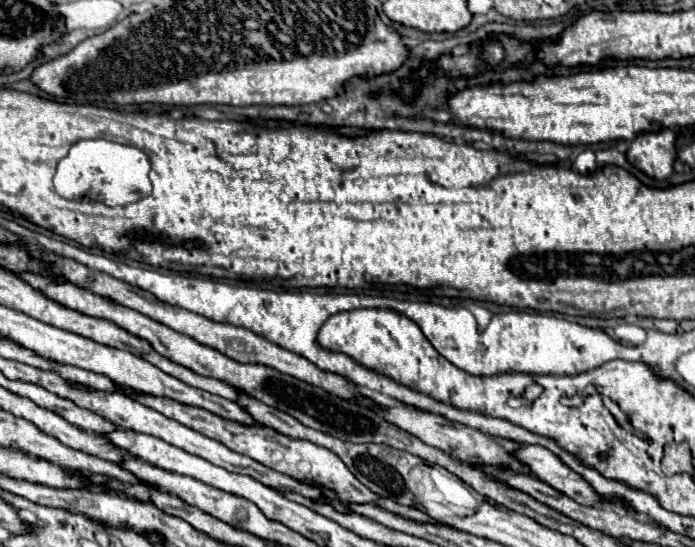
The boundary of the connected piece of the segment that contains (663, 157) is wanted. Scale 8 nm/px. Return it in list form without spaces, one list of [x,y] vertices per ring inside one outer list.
[[[660,128],[658,132],[642,132],[636,136],[626,152],[628,162],[634,160],[634,166],[644,174],[666,180],[672,174],[672,164],[676,160],[674,148],[676,132],[670,128]]]

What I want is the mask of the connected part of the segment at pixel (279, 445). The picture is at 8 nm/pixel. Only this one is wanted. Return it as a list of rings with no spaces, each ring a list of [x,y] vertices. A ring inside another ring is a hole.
[[[126,388],[128,396],[138,400],[140,404],[148,406],[148,408],[154,408],[158,412],[162,412],[164,416],[168,418],[174,418],[178,420],[180,424],[208,436],[208,438],[214,438],[218,442],[222,442],[224,446],[228,446],[230,450],[238,452],[238,454],[244,454],[244,456],[250,456],[252,460],[258,460],[260,464],[272,468],[272,470],[278,470],[282,474],[288,474],[296,480],[302,480],[302,482],[312,482],[312,484],[318,484],[330,492],[334,492],[340,500],[344,502],[354,502],[354,504],[372,504],[372,506],[378,506],[378,508],[384,508],[386,512],[392,512],[392,514],[398,514],[398,516],[404,516],[406,520],[416,520],[420,524],[438,524],[436,520],[432,520],[428,514],[420,512],[418,508],[408,508],[408,506],[402,506],[402,504],[396,504],[394,500],[388,500],[384,496],[376,496],[376,492],[372,492],[370,488],[366,488],[364,484],[360,484],[356,480],[356,476],[348,470],[348,466],[330,450],[322,448],[322,446],[316,446],[312,442],[306,442],[306,440],[294,440],[294,438],[288,438],[272,428],[258,428],[258,426],[244,426],[244,424],[238,424],[238,422],[230,422],[230,420],[224,420],[208,410],[202,410],[202,408],[196,408],[196,406],[186,406],[186,404],[180,404],[180,402],[174,402],[170,398],[158,398],[158,396],[150,396],[150,394],[138,394],[134,392],[132,388]]]

